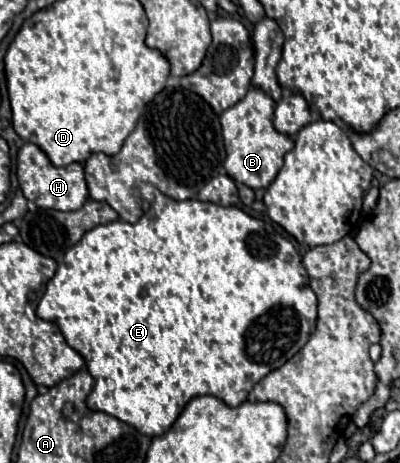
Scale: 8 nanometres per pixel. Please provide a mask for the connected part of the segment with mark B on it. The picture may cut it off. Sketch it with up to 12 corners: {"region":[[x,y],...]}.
{"region":[[260,87],[220,115],[236,183],[266,189],[294,147]]}

